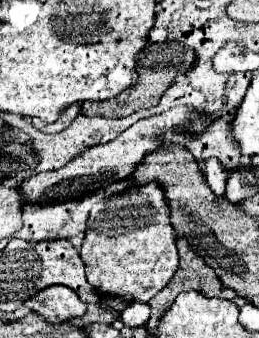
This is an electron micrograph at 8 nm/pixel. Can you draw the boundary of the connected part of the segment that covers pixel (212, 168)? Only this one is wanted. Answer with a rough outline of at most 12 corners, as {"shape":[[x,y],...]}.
{"shape":[[215,158],[203,166],[215,198],[225,196],[229,170]]}

